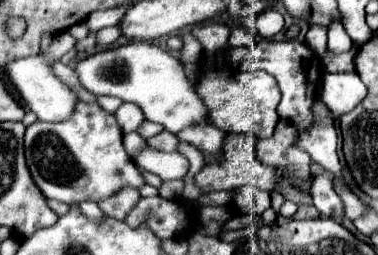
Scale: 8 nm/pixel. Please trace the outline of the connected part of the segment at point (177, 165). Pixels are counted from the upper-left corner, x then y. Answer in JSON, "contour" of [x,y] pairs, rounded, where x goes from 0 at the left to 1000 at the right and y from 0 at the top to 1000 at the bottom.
{"contour":[[[381,580],[354,635],[370,659],[423,690],[434,714],[481,698],[497,675],[497,627],[481,604],[444,604],[444,596],[418,596],[402,580]]]}

